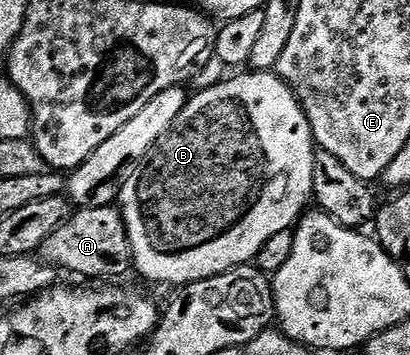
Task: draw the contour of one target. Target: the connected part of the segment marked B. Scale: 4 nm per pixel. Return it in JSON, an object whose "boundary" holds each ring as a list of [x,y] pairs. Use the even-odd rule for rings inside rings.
{"boundary":[[[240,72],[237,78],[228,78],[217,86],[208,86],[201,94],[193,93],[188,103],[182,108],[178,120],[167,130],[148,152],[148,157],[136,167],[120,188],[118,209],[124,216],[128,229],[128,239],[132,245],[132,264],[135,273],[149,278],[152,282],[169,282],[175,288],[183,288],[189,282],[206,280],[236,266],[251,263],[262,244],[270,240],[277,232],[292,230],[305,213],[304,205],[312,198],[312,181],[314,180],[314,160],[317,147],[314,145],[312,129],[308,117],[300,107],[292,89],[286,82],[272,72]]]}

